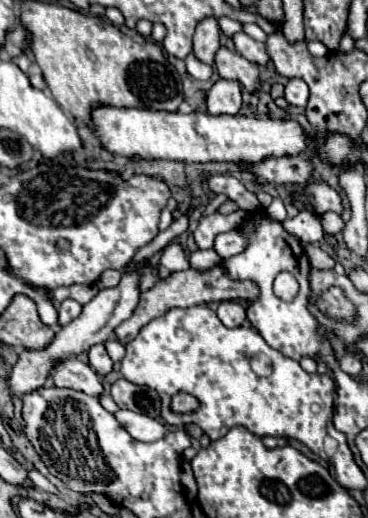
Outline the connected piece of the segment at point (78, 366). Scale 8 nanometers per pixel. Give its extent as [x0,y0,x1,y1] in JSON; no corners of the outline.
[51,357,103,397]

